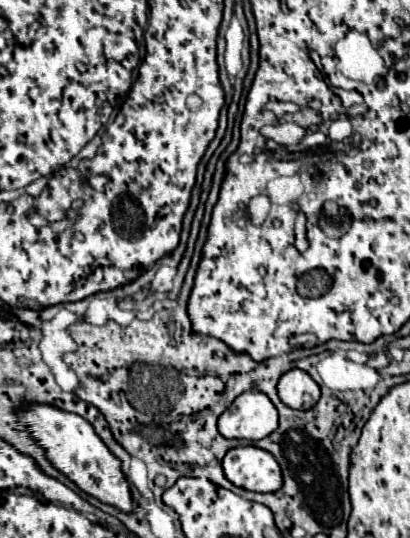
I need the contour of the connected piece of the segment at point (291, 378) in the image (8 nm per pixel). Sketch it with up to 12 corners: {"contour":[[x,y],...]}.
{"contour":[[290,370],[278,382],[280,400],[310,410],[320,386],[304,370]]}

